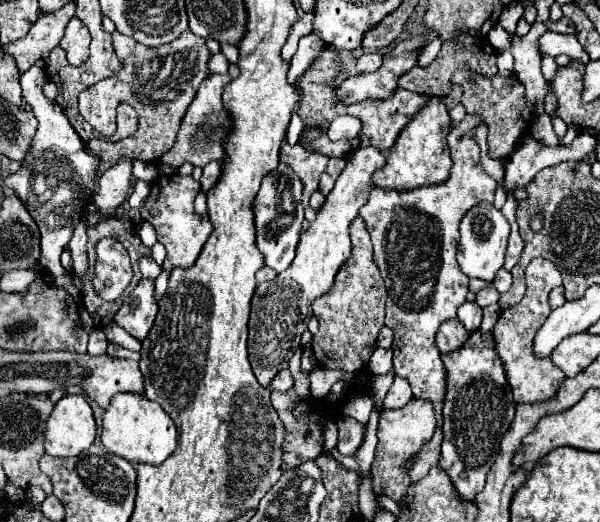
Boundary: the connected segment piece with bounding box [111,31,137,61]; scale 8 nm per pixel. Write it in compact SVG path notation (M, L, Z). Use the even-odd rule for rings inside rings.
M113 31L111 33L111 37L113 37L113 49L115 49L115 53L117 53L117 57L123 61L133 49L135 49L135 39L131 39L131 37L127 37L127 35L123 35L123 33L119 33L119 31Z

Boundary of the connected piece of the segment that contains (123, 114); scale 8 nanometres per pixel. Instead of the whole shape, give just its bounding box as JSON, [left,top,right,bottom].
[109,103,137,141]

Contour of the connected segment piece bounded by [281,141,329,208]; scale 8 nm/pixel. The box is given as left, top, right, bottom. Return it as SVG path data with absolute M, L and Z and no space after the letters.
M283 141L281 147L281 161L291 165L293 171L299 175L299 179L303 181L305 189L303 192L302 205L304 208L309 207L309 197L313 191L317 191L319 187L319 177L327 167L329 157L313 153L309 149L303 149L299 143L297 145L287 145L287 141Z

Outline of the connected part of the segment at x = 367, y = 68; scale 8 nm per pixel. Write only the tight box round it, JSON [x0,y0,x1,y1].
[355,53,383,73]

